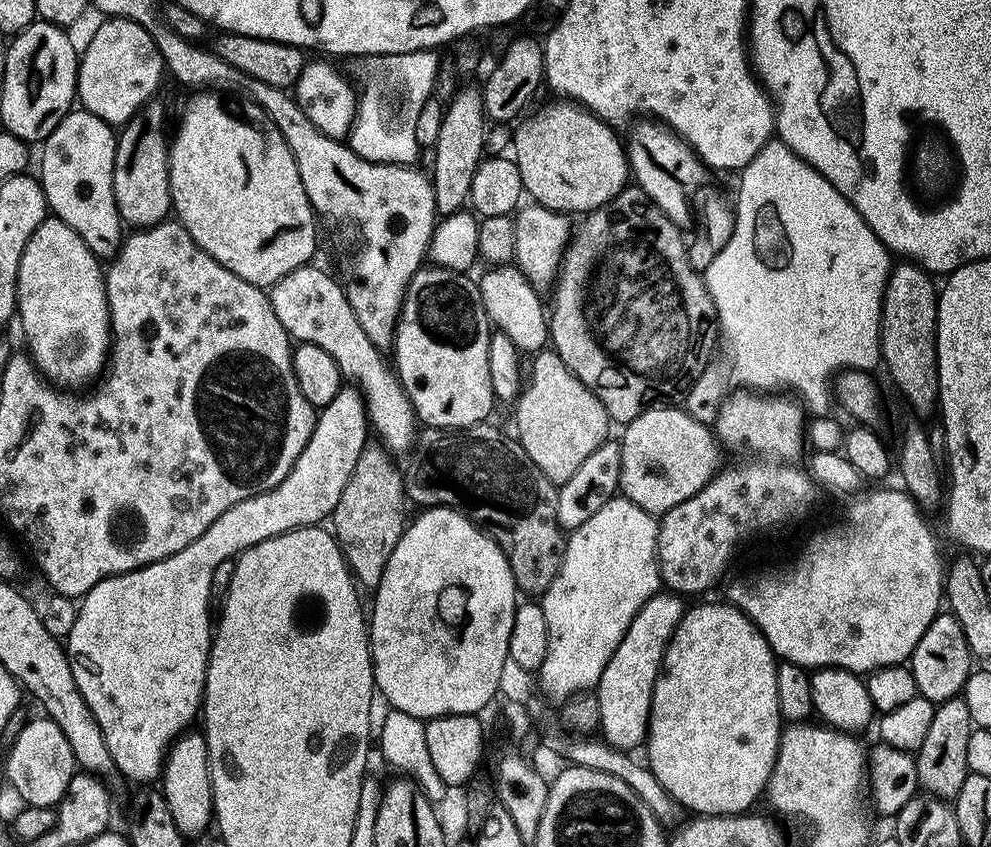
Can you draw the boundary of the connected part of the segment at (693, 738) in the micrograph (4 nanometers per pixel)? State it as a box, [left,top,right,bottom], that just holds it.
[646,602,782,816]

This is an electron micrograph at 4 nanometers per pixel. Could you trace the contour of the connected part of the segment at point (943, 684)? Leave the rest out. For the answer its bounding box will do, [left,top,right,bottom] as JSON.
[910,611,974,700]

